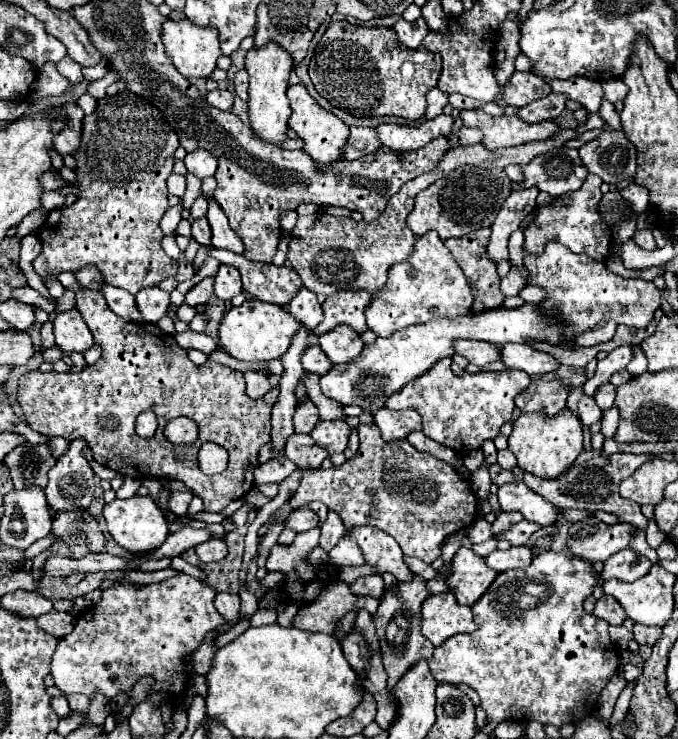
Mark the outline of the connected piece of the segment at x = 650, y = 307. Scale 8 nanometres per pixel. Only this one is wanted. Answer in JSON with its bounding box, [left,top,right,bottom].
[525,242,661,336]

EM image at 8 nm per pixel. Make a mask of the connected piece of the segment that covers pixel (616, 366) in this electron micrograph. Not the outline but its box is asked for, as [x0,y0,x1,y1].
[583,346,633,396]

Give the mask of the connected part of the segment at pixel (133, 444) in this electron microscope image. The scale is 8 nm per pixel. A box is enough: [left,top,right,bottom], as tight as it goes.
[19,288,279,512]

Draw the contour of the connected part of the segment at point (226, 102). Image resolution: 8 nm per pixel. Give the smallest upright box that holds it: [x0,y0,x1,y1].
[207,88,233,110]

